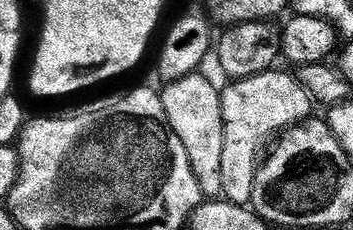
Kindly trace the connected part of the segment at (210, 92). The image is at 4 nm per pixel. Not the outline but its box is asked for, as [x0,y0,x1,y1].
[160,73,223,200]

